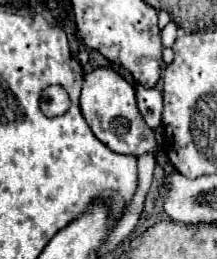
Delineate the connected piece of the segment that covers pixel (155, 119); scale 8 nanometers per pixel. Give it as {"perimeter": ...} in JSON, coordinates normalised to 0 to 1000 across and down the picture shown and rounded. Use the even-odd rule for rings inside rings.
{"perimeter":[[[645,324],[618,332],[627,347],[627,386],[636,386],[636,425],[664,456],[664,471],[719,502],[747,494],[747,355],[737,340],[664,340]]]}

